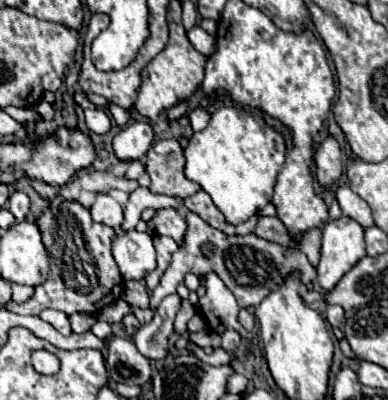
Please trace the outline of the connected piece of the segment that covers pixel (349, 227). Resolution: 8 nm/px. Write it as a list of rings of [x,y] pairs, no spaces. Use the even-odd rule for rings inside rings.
[[[349,216],[329,220],[323,228],[321,262],[317,266],[317,282],[323,290],[331,290],[339,278],[365,256],[363,228]]]

